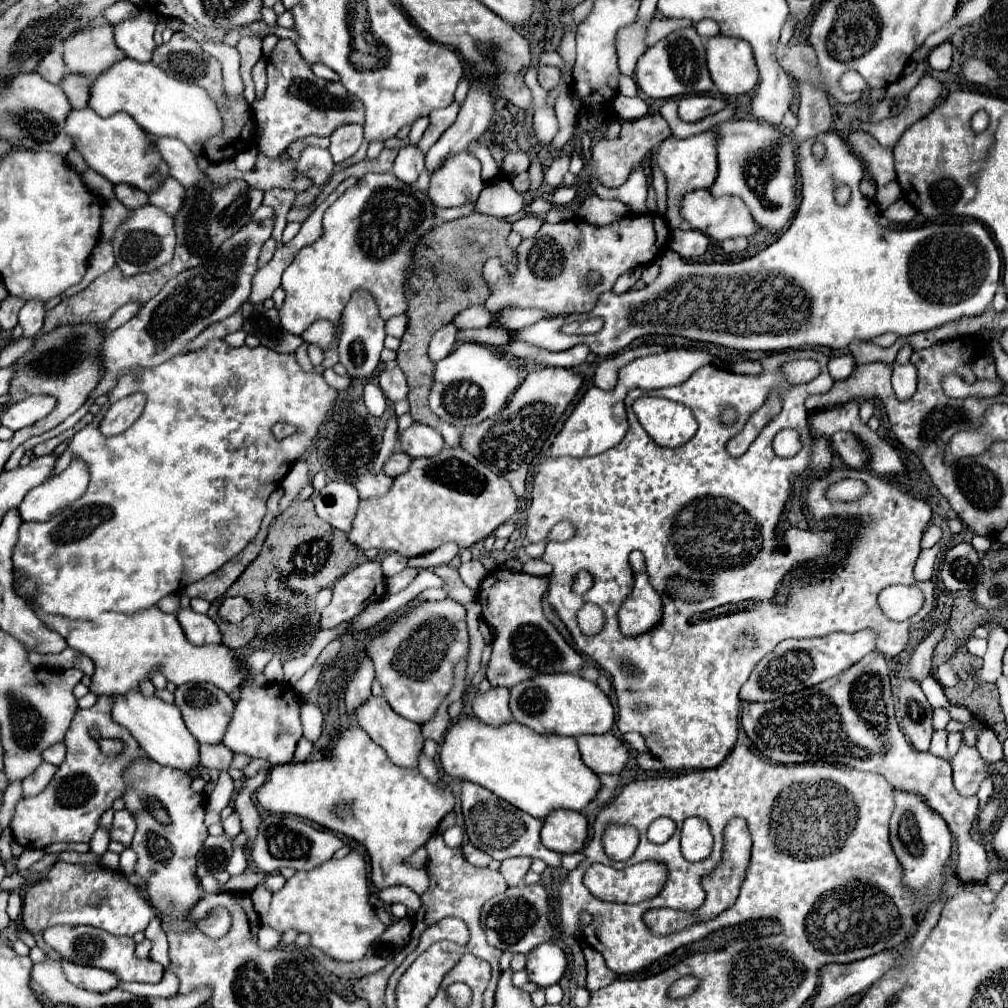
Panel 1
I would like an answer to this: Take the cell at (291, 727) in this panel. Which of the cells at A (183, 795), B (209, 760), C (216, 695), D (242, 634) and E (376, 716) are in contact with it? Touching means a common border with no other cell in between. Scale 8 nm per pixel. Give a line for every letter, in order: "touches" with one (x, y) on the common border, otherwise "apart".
A: apart
B: touches (227, 747)
C: touches (228, 722)
D: apart
E: apart

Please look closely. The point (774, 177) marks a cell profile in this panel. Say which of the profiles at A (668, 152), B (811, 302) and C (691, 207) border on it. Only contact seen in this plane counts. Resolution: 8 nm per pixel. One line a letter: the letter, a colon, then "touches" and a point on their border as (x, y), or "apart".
A: touches (717, 157)
B: touches (795, 160)
C: touches (748, 211)

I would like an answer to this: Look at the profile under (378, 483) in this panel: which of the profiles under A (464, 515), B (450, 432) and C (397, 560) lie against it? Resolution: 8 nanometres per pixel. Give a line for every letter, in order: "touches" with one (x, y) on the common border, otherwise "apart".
A: touches (381, 495)
B: apart
C: apart

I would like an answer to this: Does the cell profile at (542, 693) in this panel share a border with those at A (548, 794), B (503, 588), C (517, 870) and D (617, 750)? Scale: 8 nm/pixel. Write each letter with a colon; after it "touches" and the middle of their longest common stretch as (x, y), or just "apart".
A: touches (541, 733)
B: touches (542, 673)
C: apart
D: touches (593, 733)

